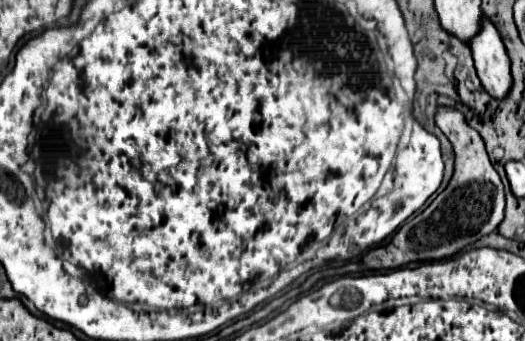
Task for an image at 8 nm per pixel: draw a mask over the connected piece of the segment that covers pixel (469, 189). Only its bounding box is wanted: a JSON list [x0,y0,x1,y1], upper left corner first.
[362,107,504,269]

